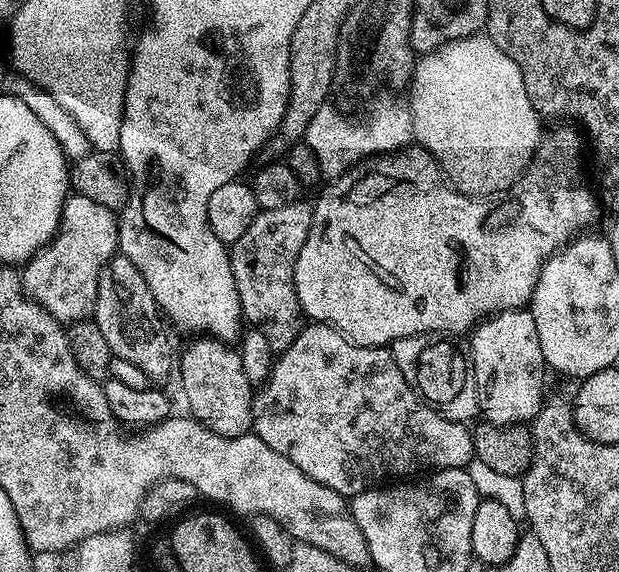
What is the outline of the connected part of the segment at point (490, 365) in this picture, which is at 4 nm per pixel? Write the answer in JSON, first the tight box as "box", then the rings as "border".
{"box":[468,309,548,426],"border":[[[529,309],[500,310],[479,322],[472,337],[474,339],[468,342],[468,353],[474,360],[481,417],[498,426],[529,423],[544,401],[542,381],[548,375],[536,336],[536,320],[532,320]]]}

